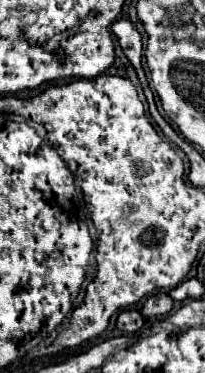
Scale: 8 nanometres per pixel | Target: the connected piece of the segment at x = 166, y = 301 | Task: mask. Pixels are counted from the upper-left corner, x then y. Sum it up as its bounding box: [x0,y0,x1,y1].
[141,291,173,317]

